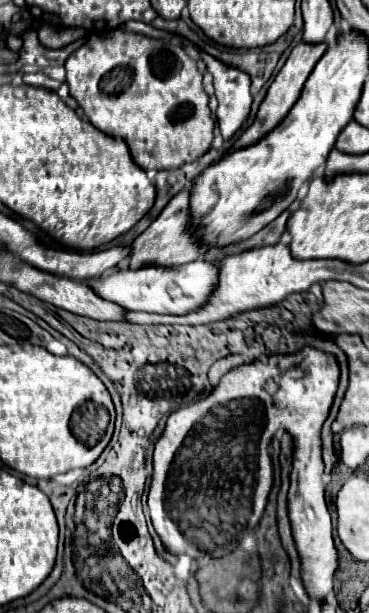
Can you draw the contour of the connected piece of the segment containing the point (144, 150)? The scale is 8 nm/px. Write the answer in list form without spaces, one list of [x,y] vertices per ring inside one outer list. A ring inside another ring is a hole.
[[[115,29],[109,33],[89,35],[87,43],[69,55],[65,71],[71,97],[77,99],[91,125],[105,135],[121,137],[129,147],[133,161],[141,169],[181,167],[209,151],[215,123],[207,105],[209,99],[203,89],[203,75],[197,69],[197,63],[181,47]]]

